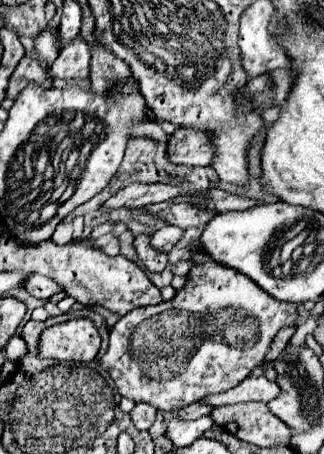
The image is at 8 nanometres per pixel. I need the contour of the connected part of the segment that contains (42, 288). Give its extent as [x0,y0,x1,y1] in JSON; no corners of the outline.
[23,274,63,300]

